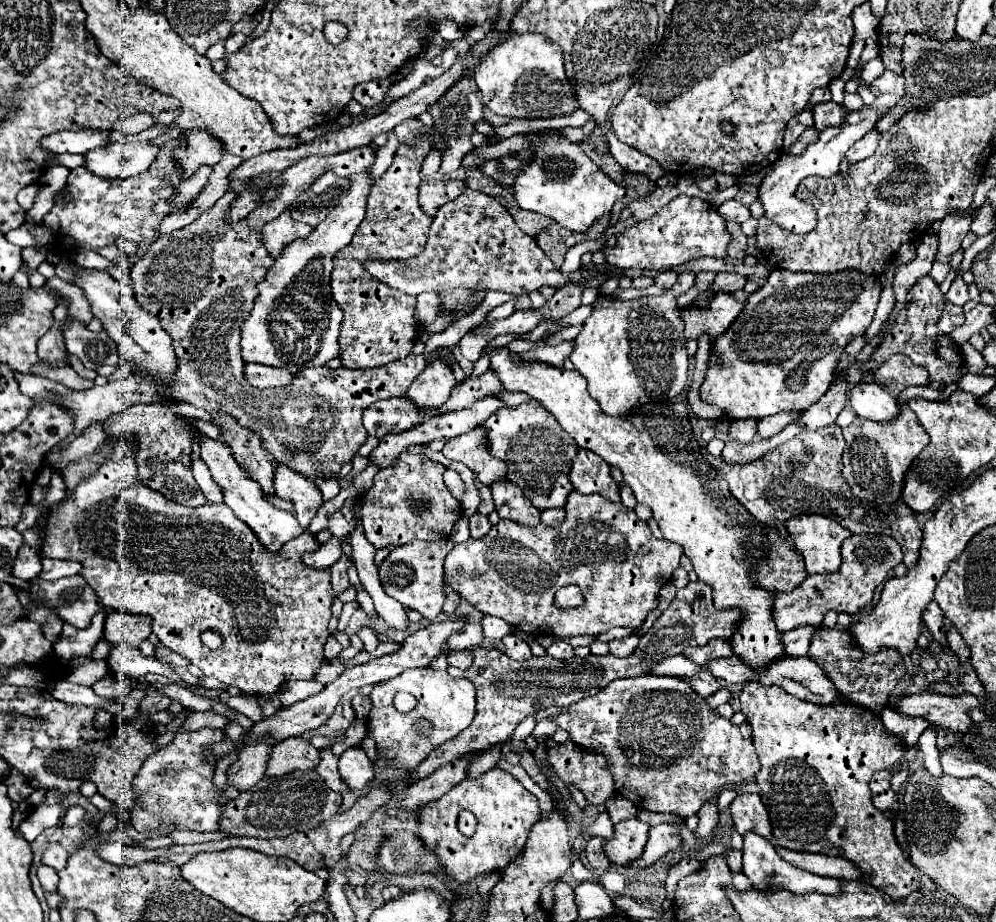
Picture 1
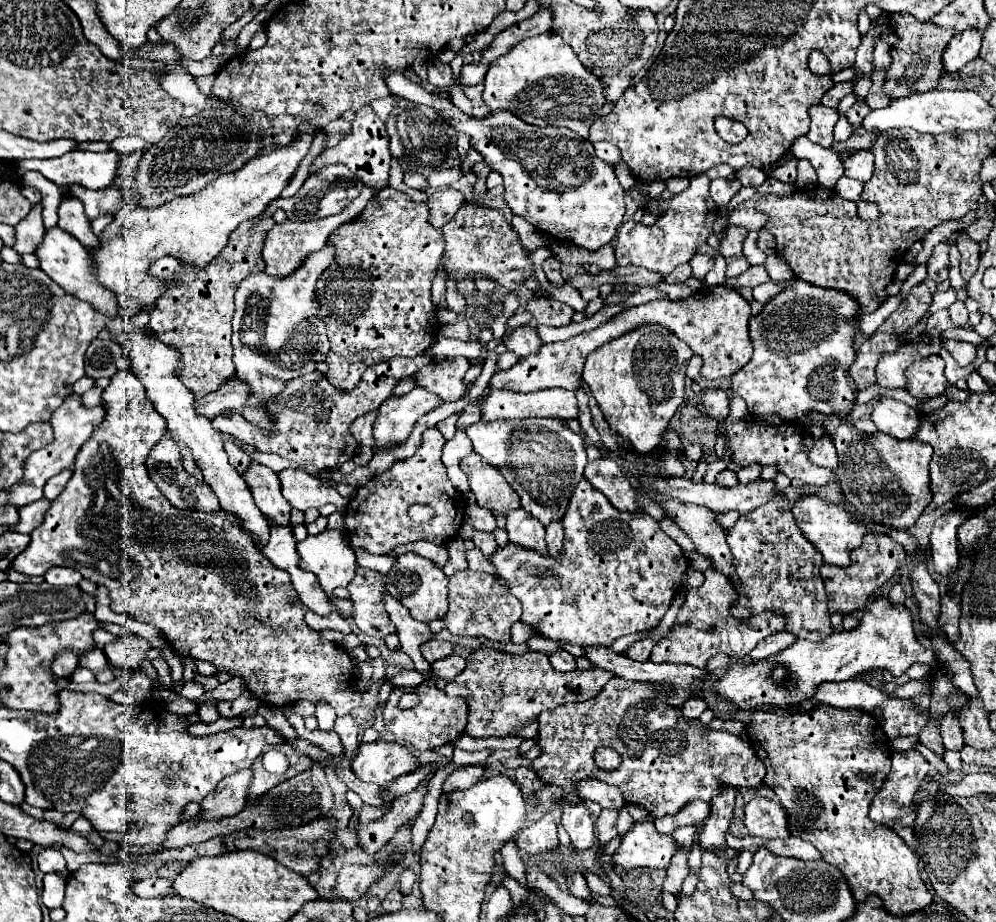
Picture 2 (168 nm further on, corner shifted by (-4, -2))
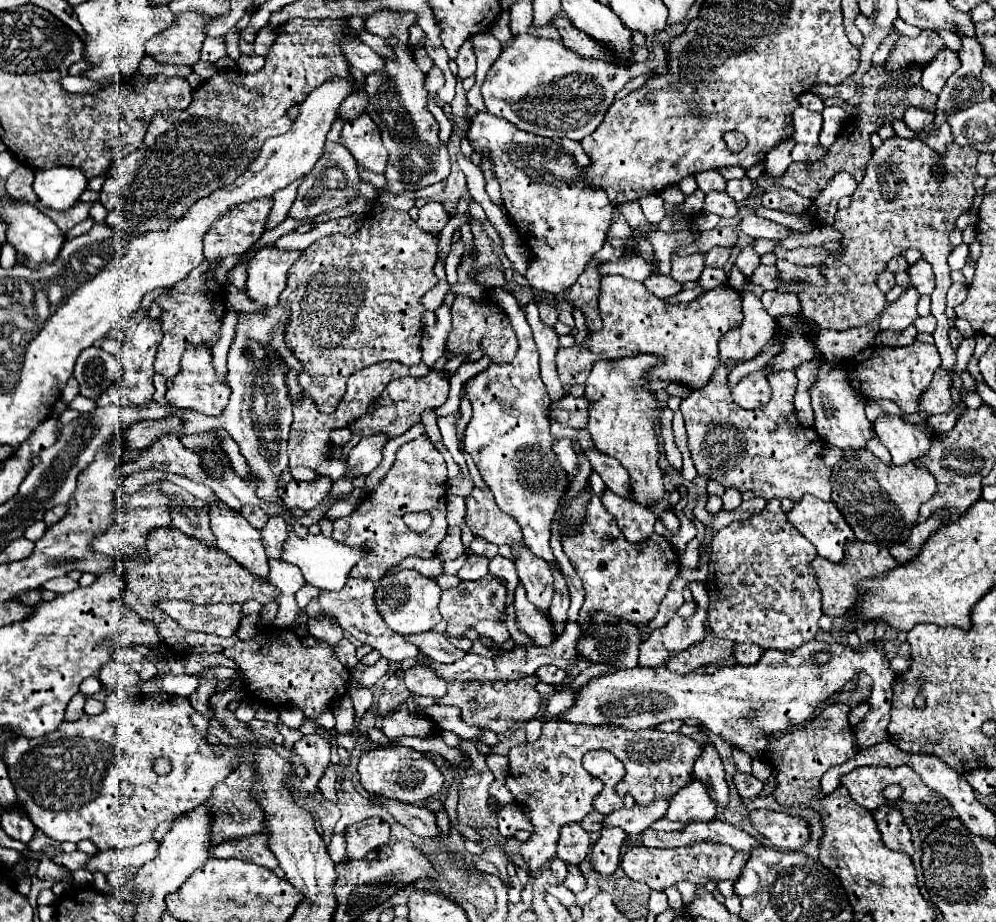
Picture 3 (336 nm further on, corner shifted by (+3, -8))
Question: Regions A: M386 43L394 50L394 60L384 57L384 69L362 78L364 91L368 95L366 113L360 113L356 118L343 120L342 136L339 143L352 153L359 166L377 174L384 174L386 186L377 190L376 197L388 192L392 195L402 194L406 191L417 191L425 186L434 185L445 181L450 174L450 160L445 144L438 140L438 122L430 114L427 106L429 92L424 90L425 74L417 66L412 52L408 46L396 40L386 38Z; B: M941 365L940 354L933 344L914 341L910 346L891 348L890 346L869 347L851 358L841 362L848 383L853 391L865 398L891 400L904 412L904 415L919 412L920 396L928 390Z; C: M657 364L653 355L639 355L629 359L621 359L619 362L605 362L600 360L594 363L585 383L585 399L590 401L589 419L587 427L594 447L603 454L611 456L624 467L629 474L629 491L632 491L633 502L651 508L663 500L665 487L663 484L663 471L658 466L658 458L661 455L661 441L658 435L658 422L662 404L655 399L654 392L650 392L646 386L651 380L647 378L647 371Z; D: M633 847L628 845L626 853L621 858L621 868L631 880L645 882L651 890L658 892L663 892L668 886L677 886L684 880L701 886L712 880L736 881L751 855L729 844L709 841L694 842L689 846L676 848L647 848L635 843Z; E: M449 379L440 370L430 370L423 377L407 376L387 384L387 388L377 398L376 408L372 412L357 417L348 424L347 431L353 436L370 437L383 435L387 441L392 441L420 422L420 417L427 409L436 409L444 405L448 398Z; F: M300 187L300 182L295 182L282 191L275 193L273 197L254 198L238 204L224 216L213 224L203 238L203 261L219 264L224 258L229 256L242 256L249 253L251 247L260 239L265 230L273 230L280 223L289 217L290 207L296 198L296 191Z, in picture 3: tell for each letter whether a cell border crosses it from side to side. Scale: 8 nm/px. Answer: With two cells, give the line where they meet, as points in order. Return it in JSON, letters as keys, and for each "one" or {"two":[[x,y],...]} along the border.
{"A":{"two":[[367,112],[367,115],[377,125],[383,146],[388,153],[383,173]]},"B":"one","C":"one","D":"one","E":"one","F":{"two":[[273,197],[264,225],[265,229]]}}

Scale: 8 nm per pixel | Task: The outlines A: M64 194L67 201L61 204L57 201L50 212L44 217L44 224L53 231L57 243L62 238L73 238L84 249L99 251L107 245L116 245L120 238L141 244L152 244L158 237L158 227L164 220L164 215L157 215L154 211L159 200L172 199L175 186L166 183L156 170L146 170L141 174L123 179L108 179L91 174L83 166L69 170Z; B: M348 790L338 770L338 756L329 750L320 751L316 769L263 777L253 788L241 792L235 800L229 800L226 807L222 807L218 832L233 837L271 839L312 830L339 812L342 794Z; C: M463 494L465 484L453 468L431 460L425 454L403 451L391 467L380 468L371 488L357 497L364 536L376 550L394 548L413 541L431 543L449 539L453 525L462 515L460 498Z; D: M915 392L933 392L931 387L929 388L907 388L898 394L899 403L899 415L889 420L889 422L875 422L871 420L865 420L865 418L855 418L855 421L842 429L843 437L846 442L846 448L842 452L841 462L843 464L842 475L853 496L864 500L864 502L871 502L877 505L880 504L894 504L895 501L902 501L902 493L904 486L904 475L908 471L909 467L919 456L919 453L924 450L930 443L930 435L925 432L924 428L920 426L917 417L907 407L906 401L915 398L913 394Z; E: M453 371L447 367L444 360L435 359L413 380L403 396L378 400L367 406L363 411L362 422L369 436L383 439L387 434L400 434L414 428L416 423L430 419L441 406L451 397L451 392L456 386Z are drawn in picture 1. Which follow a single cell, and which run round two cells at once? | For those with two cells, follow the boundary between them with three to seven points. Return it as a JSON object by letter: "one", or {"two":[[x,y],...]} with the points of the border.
{"A":"one","B":{"two":[[316,769],[315,772],[319,777],[331,789],[341,795]]},"C":{"two":[[445,466],[442,474],[444,485],[459,500]]},"D":"one","E":{"two":[[403,395],[418,408],[433,408],[436,410]]}}

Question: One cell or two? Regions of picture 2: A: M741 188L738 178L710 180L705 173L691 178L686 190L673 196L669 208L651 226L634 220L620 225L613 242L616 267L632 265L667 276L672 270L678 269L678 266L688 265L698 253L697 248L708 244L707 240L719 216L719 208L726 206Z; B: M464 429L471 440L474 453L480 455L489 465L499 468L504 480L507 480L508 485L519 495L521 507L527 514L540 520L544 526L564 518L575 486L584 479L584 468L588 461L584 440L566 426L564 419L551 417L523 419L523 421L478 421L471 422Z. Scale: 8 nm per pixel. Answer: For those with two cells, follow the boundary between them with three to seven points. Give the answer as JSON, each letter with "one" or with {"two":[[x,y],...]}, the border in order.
{"A":{"two":[[711,180],[708,188],[709,194],[718,208]]},"B":"one"}

